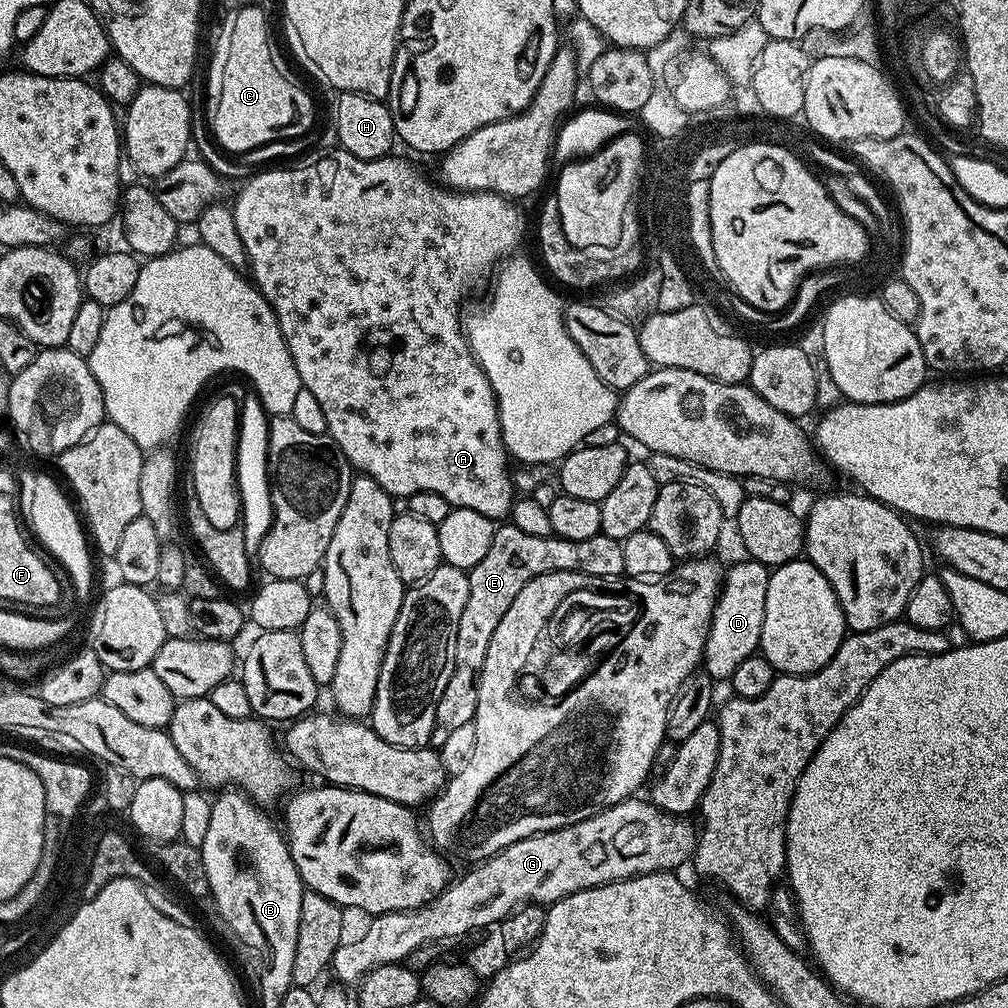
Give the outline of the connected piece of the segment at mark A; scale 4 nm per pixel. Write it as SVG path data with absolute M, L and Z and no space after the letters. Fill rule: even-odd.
M328 150L320 155L322 156L318 157L317 160L312 160L309 164L302 165L301 168L276 168L280 166L272 166L268 168L270 169L269 172L262 172L266 170L257 171L257 176L252 176L245 182L244 189L236 196L236 201L231 201L230 204L232 213L234 214L234 223L238 226L238 235L242 238L242 246L246 246L250 279L252 283L256 285L256 289L264 295L266 302L274 310L274 314L278 318L278 326L282 330L282 338L290 350L290 358L294 358L294 366L298 366L298 378L300 379L301 385L306 390L310 390L310 394L314 394L314 398L318 398L318 402L322 406L322 411L326 413L327 435L331 436L332 441L342 450L342 454L348 459L353 469L355 469L357 473L374 478L374 480L394 498L400 498L400 496L401 498L407 498L419 492L433 492L434 494L442 494L442 498L446 498L446 502L450 502L453 508L478 510L478 514L486 514L486 518L490 518L493 522L503 521L505 517L511 513L512 501L514 499L512 472L510 471L510 467L508 468L508 464L510 465L510 457L507 448L504 446L504 439L502 438L500 415L496 409L496 395L468 345L468 337L465 336L462 327L460 303L471 294L472 288L478 287L484 279L487 281L489 277L493 275L494 269L501 261L511 257L513 253L519 249L516 247L519 246L520 239L524 236L524 224L520 221L520 212L512 205L515 203L513 203L509 197L500 196L496 192L457 192L455 190L449 190L443 183L437 182L435 179L432 181L422 169L415 168L410 161L403 160L402 157L396 156L397 154L383 156L381 160L354 158L354 154L343 150Z

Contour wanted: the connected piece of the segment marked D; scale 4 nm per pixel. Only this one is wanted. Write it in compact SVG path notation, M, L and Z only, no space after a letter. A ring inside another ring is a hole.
M743 559L725 571L720 596L716 599L708 637L704 643L702 668L716 682L731 681L738 665L746 662L746 658L757 655L762 638L762 618L766 618L766 586L770 568L757 560Z

